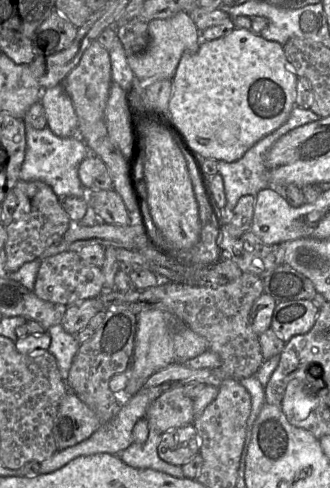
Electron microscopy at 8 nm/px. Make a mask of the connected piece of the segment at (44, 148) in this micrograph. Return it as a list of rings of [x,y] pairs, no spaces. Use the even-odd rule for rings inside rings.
[[[25,123],[25,131],[26,154],[20,170],[19,179],[23,181],[39,180],[48,184],[58,197],[70,196],[84,198],[86,196],[87,201],[87,191],[89,189],[84,187],[78,175],[80,163],[92,154],[85,142],[78,135],[67,138],[58,137],[48,126],[43,129],[35,129],[29,123]]]

